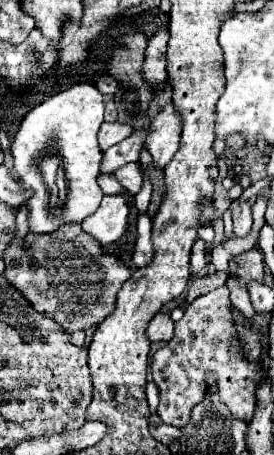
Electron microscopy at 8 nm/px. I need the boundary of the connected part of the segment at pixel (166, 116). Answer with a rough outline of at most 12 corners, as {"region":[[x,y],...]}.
{"region":[[168,104],[152,122],[146,148],[164,168],[180,142],[180,118]]}

